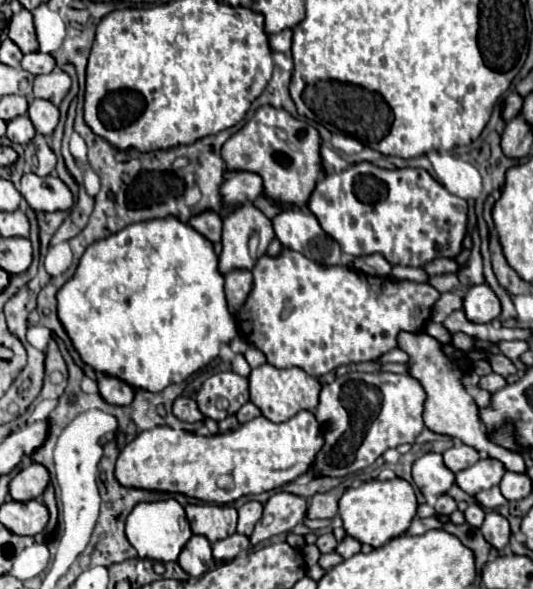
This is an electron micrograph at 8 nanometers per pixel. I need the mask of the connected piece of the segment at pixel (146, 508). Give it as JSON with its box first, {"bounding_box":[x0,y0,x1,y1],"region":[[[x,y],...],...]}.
{"bounding_box":[127,499,191,561],"region":[[[175,499],[167,501],[153,501],[153,503],[139,503],[133,507],[133,511],[127,517],[127,539],[137,549],[137,555],[141,559],[153,559],[153,561],[177,561],[183,545],[189,541],[191,527],[185,517],[183,507]]]}

